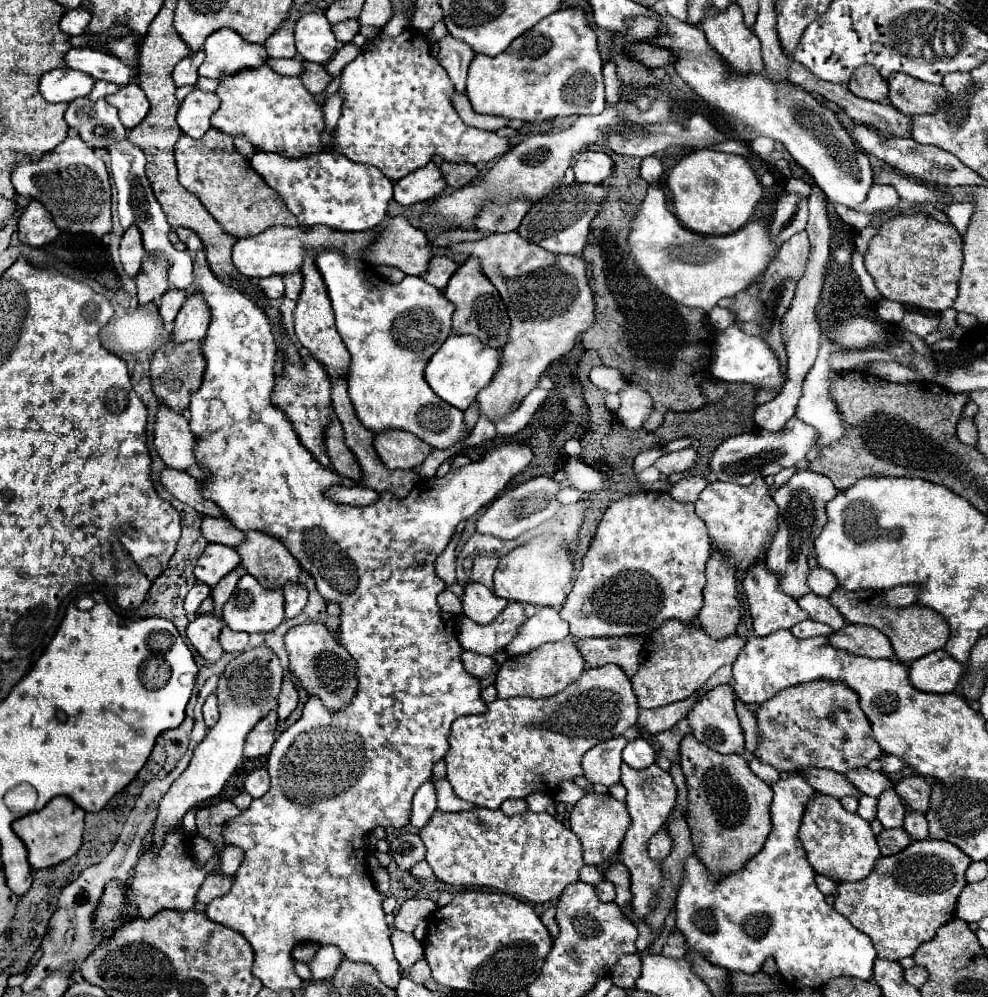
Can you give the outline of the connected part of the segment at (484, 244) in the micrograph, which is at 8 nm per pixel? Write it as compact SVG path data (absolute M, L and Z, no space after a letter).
M517 232L489 234L477 242L455 244L449 250L479 260L481 272L497 288L513 316L499 372L477 394L481 414L495 420L519 406L537 386L547 366L567 354L575 346L577 336L593 324L593 294L587 284L585 262L579 256L545 252L541 246L523 240Z

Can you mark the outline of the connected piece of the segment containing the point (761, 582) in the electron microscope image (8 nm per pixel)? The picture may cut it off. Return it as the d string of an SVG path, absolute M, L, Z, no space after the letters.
M761 562L761 564L755 564L753 568L747 570L745 578L743 578L743 588L745 588L745 594L747 594L747 602L749 602L749 612L751 612L751 618L753 618L753 634L763 638L763 636L769 636L777 630L789 630L793 628L795 624L807 620L807 612L803 612L797 602L783 594L779 590L779 580L775 578L773 572L767 570L767 566Z

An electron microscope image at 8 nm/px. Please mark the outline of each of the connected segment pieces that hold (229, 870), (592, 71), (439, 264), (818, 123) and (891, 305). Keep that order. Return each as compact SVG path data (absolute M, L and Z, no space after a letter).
M227 846L221 852L221 864L219 864L219 872L231 876L237 872L237 868L243 862L243 850L239 846Z
M561 8L553 14L549 14L547 18L543 18L539 24L535 24L533 28L529 28L523 36L515 38L511 42L511 46L501 52L499 56L483 56L483 54L477 54L469 66L469 76L467 76L467 96L471 100L471 106L475 112L481 112L481 114L495 114L495 116L505 116L505 118L517 118L517 120L549 120L549 118L557 118L557 116L571 116L571 114L601 114L605 104L605 96L603 96L603 74L601 74L601 56L599 56L599 50L597 50L597 36L593 32L593 28L589 26L589 20L587 20L587 14L583 8Z
M443 256L443 258L433 258L433 260L429 262L427 272L421 274L421 280L425 280L427 284L431 284L431 286L435 286L435 288L439 288L439 290L445 290L447 282L449 282L451 274L457 270L457 266L459 266L459 264L457 264L455 260L451 260L451 258L447 258L447 256Z
M661 16L667 32L653 38L653 44L677 52L675 70L709 106L717 108L727 118L745 126L753 138L767 136L781 142L791 158L805 168L815 184L829 200L855 208L867 198L873 184L873 170L867 154L863 154L851 140L839 116L821 106L809 92L799 86L771 82L763 74L737 74L731 66L707 44L705 34L691 24L679 22L673 16Z
M881 298L877 302L877 316L881 322L889 322L889 324L899 324L901 318L905 314L905 308L899 304L899 302L893 302L893 300L885 300Z

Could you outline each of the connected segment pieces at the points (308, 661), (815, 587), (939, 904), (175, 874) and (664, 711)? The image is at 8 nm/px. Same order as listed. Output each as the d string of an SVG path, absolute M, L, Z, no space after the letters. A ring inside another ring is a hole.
M319 622L301 624L285 634L285 648L289 654L289 670L299 680L307 696L319 696L327 712L335 714L353 700L357 692L357 664L351 654L331 636Z
M815 568L809 572L809 580L807 580L811 592L819 594L819 596L829 596L835 588L837 588L837 580L835 576L831 576L831 572L823 570L823 568Z
M931 838L913 842L895 856L881 856L865 880L839 884L835 910L871 938L879 958L901 960L913 956L923 942L935 938L937 928L953 918L969 864L971 858L951 842Z
M171 832L165 838L165 846L159 850L159 854L153 858L149 850L143 852L139 858L139 864L135 866L135 876L131 882L131 894L129 894L129 904L137 906L137 916L139 918L151 918L157 912L169 908L169 910L191 910L195 904L195 892L205 880L205 870L197 868L191 862L191 854L185 848L185 834L181 832ZM181 878L181 880L173 880Z
M689 696L683 702L673 702L669 706L661 706L655 710L639 710L639 720L637 720L637 730L639 732L647 732L649 736L667 732L673 728L673 724L677 724L681 718L687 716L687 712L693 708L693 704L697 702L697 696Z

